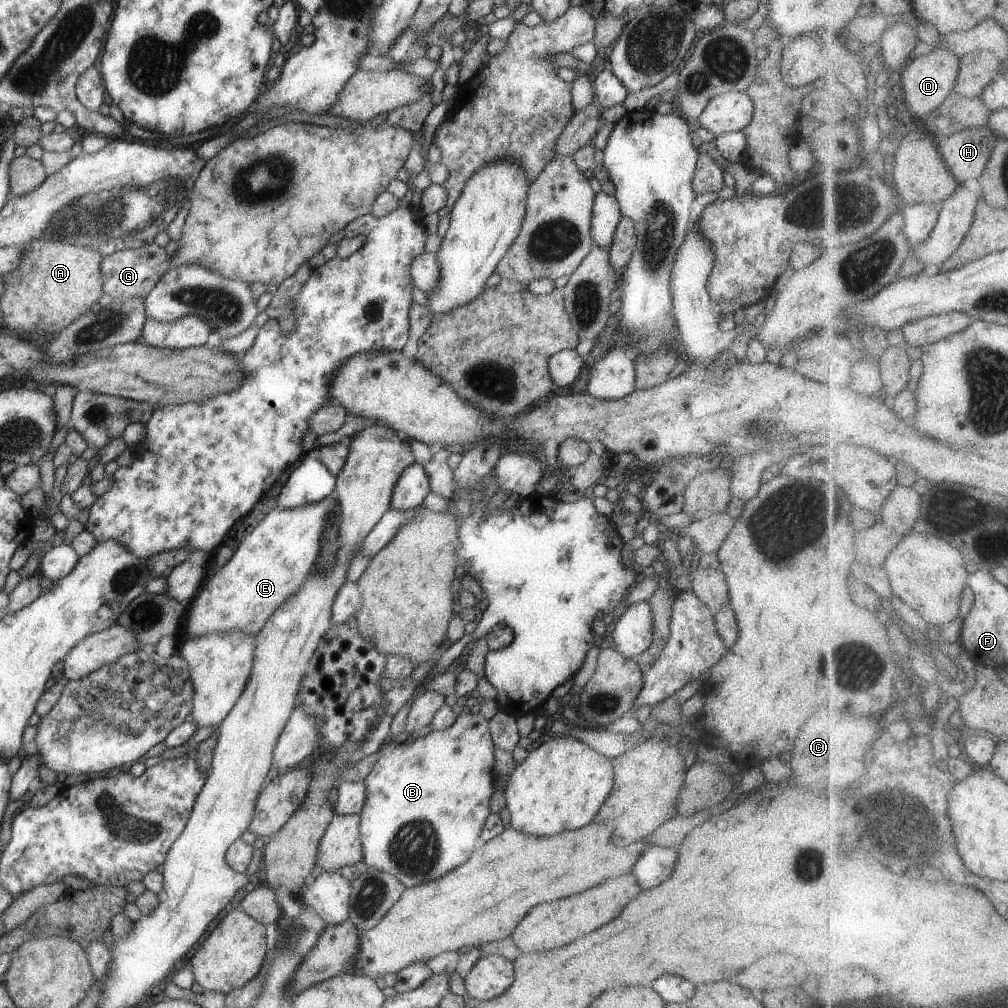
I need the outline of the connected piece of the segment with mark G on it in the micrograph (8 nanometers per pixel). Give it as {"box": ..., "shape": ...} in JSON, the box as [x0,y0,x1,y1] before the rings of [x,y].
{"box":[101,243,171,299],"shape":[[[149,243],[143,247],[114,251],[101,262],[101,279],[103,292],[113,298],[142,299],[154,290],[158,281],[171,269],[171,256],[156,243]]]}

